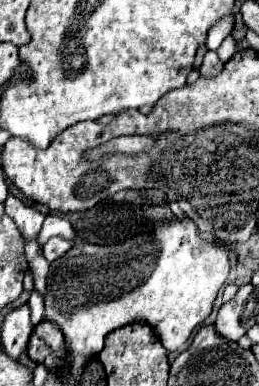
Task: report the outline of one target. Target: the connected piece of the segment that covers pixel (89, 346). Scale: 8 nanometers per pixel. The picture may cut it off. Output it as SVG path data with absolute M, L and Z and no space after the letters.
M171 202L169 206L171 206L171 210L173 210L173 214L175 214L175 220L171 220L171 222L167 222L167 224L163 224L163 226L157 226L153 232L139 234L139 236L135 236L135 238L131 238L131 240L125 240L125 242L113 244L113 246L95 246L95 244L87 244L87 242L77 242L65 256L61 256L57 262L51 264L51 270L49 270L51 274L49 274L49 278L47 278L47 294L45 294L45 318L61 328L61 332L65 334L65 338L67 338L69 344L71 344L71 352L73 352L75 358L87 360L89 356L97 354L97 352L103 348L103 340L105 340L105 336L107 336L109 332L113 332L113 330L117 330L117 328L121 328L121 326L125 326L125 324L141 322L141 320L147 320L153 328L157 328L157 334L159 334L159 338L161 338L161 342L163 342L163 346L165 346L167 350L175 350L175 348L183 346L183 344L187 342L187 338L191 336L191 332L193 332L199 324L203 324L203 320L211 314L213 302L215 302L215 298L217 298L217 292L221 290L221 286L225 284L225 280L227 280L227 276L229 276L229 252L231 252L231 248L229 248L227 244L219 244L219 242L209 244L207 240L203 240L203 238L199 236L197 224L195 224L193 220L189 220L189 216L185 216L185 212L179 208L179 204L177 204L177 202L175 202L175 204Z

